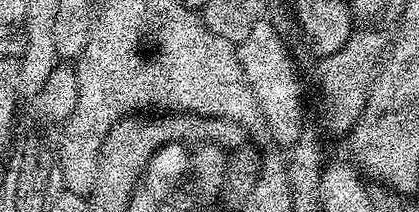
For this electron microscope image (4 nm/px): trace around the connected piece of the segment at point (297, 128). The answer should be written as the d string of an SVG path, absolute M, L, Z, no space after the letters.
M261 17L258 25L254 25L254 29L250 29L250 37L246 37L246 41L238 44L238 54L242 65L242 73L246 73L246 81L250 85L250 89L254 89L254 97L260 106L264 124L268 127L271 142L275 143L277 148L280 149L295 147L305 134L304 95L300 92L300 81L296 77L296 65L292 61L292 55L288 52L287 45L284 44L283 37L276 32L274 24L268 23L267 18Z

